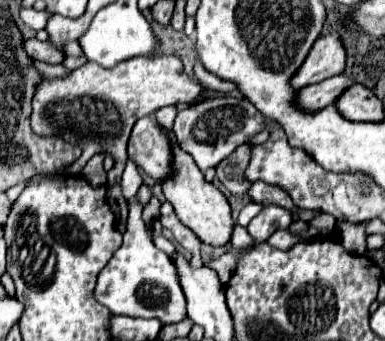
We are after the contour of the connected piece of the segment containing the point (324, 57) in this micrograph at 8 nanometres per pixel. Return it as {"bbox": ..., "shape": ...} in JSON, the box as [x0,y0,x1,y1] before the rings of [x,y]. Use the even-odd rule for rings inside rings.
{"bbox":[290,34,346,90],"shape":[[[338,34],[320,36],[310,48],[298,72],[294,72],[294,76],[290,78],[290,86],[294,90],[300,90],[304,86],[326,80],[334,74],[342,74],[344,66],[346,66],[346,52],[340,42],[340,36]]]}

